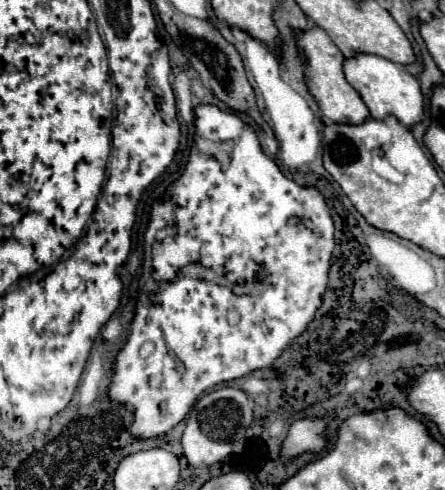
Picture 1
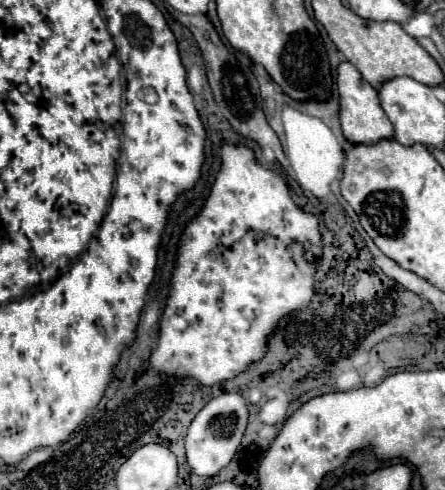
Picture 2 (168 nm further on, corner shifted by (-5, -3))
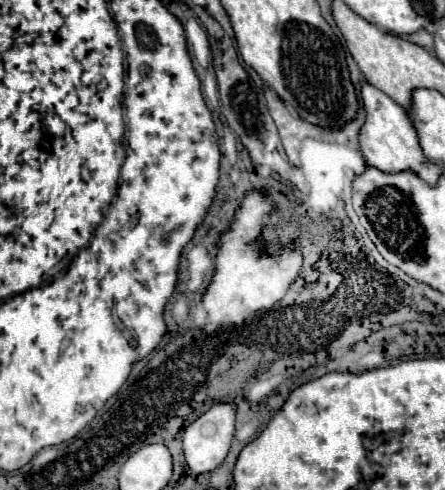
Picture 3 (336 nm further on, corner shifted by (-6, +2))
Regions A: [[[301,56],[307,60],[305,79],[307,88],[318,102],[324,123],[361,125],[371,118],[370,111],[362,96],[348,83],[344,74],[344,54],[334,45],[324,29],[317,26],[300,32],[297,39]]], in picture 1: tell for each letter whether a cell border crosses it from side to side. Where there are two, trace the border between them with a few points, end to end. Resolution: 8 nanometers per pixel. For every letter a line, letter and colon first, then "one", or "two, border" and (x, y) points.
A: one

